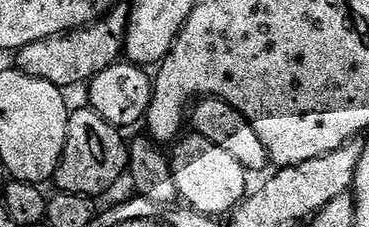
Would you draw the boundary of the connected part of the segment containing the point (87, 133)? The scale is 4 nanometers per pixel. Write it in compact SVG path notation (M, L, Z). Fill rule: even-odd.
M89 107L83 109L74 109L70 115L68 123L68 131L66 132L66 142L64 143L64 151L62 152L62 162L58 164L58 172L54 174L53 184L58 184L57 188L63 193L80 193L84 197L97 198L98 193L102 193L105 189L110 189L118 180L123 180L124 174L128 169L128 145L124 140L123 134L110 125L104 118L95 113Z

